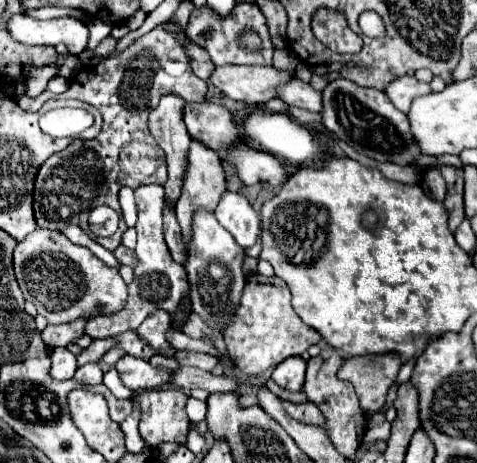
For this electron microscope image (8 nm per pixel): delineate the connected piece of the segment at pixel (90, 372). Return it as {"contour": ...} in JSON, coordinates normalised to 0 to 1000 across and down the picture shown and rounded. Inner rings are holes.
{"contour":[[[182,784],[182,788],[174,788],[174,793],[161,797],[157,819],[170,832],[208,832],[216,823],[216,801],[212,801],[208,784]]]}

